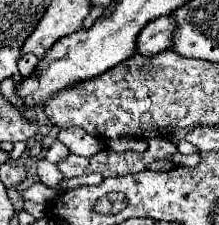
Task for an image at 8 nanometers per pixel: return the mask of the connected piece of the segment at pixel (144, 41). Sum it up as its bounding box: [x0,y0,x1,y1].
[136,16,176,56]

